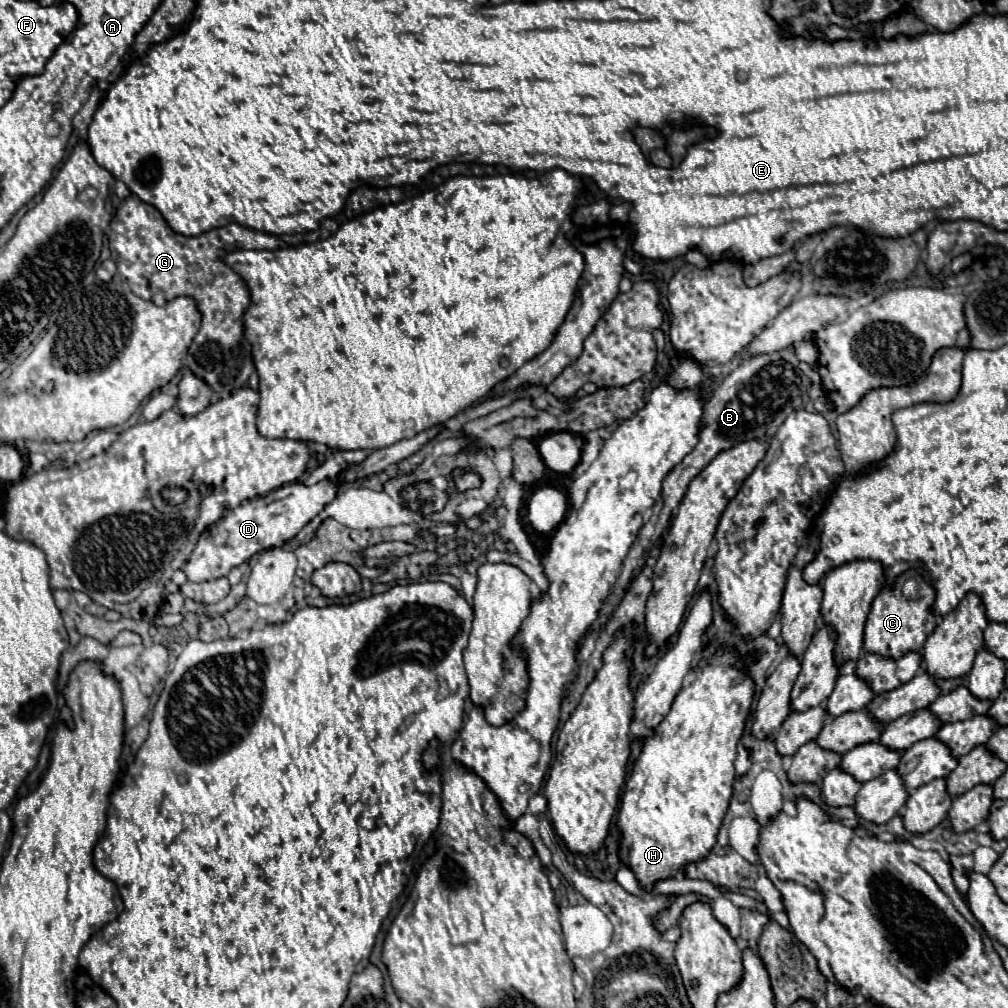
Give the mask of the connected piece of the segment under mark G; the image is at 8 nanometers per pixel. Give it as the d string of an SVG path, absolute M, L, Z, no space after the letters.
M131 195L119 205L119 211L111 221L109 245L111 259L115 261L119 275L135 295L159 305L179 295L189 295L197 301L203 321L187 353L189 369L209 383L215 393L229 395L247 385L247 379L255 369L251 343L245 337L243 323L243 315L251 305L251 295L245 279L225 263L225 255L237 249L273 251L277 245L287 247L287 243L275 235L255 231L239 223L211 229L199 237L183 237L167 227L155 207Z

